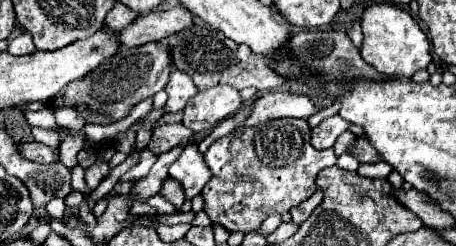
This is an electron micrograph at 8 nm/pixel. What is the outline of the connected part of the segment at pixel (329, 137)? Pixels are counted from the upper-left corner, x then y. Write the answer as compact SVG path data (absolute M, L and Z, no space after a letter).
M334 115L330 119L324 119L318 127L312 129L312 145L314 149L328 149L334 145L334 141L338 139L340 133L344 133L350 127L348 121L344 121L342 117Z

